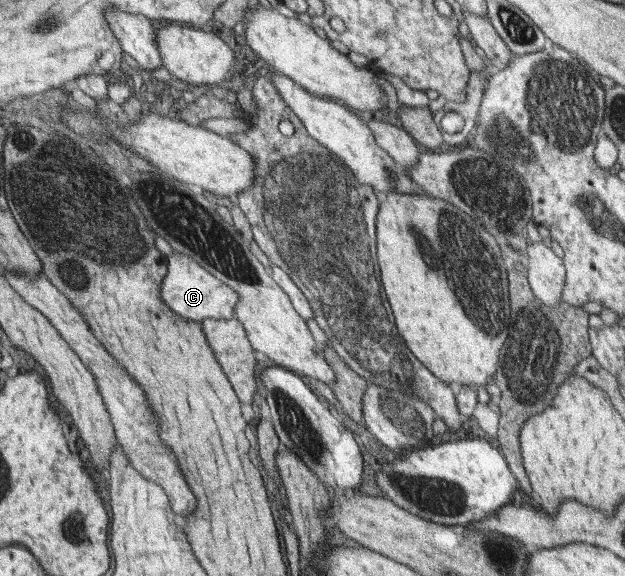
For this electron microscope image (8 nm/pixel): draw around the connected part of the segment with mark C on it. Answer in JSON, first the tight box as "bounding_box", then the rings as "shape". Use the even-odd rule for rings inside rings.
{"bounding_box":[162,253,240,323],"shape":[[[173,253],[167,259],[169,266],[165,280],[162,282],[162,298],[164,303],[181,318],[202,323],[207,318],[229,319],[234,317],[236,306],[240,301],[238,291],[228,287],[226,283],[220,282],[213,274],[209,273],[199,262]]]}

